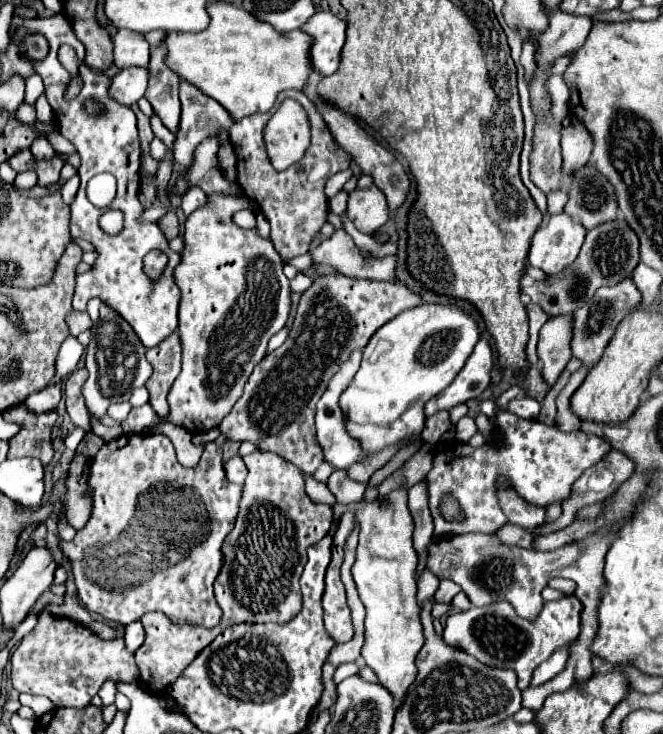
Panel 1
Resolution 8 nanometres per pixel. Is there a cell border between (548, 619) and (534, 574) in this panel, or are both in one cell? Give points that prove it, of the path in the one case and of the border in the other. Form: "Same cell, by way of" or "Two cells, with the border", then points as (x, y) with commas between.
Two cells, with the border (472, 606), (488, 606), (489, 604), (505, 601), (511, 604), (521, 618), (529, 622), (536, 622), (541, 610), (544, 608), (544, 602)

